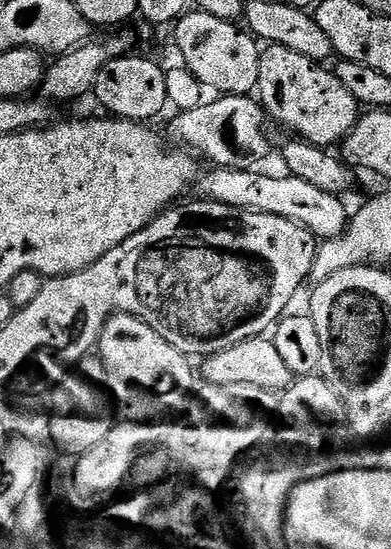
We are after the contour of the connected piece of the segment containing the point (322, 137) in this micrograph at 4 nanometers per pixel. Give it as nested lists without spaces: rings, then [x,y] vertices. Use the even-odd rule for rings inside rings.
[[[267,45],[262,50],[257,97],[262,109],[282,126],[295,130],[304,142],[323,148],[337,147],[352,132],[360,117],[358,101],[340,84],[333,69],[321,62],[308,60],[292,48]]]

